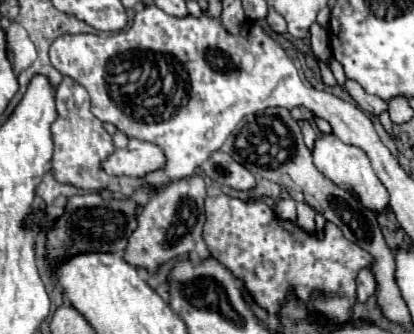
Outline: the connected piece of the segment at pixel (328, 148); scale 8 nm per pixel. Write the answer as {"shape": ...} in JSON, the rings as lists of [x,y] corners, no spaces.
{"shape":[[[334,133],[330,135],[320,135],[314,141],[314,149],[312,149],[312,157],[314,157],[314,165],[328,177],[332,179],[338,187],[358,195],[360,203],[376,213],[384,211],[388,207],[388,191],[386,187],[380,183],[380,179],[374,175],[372,167],[370,167],[370,159],[366,159],[366,153],[360,147],[354,147],[350,143],[342,143]]]}

